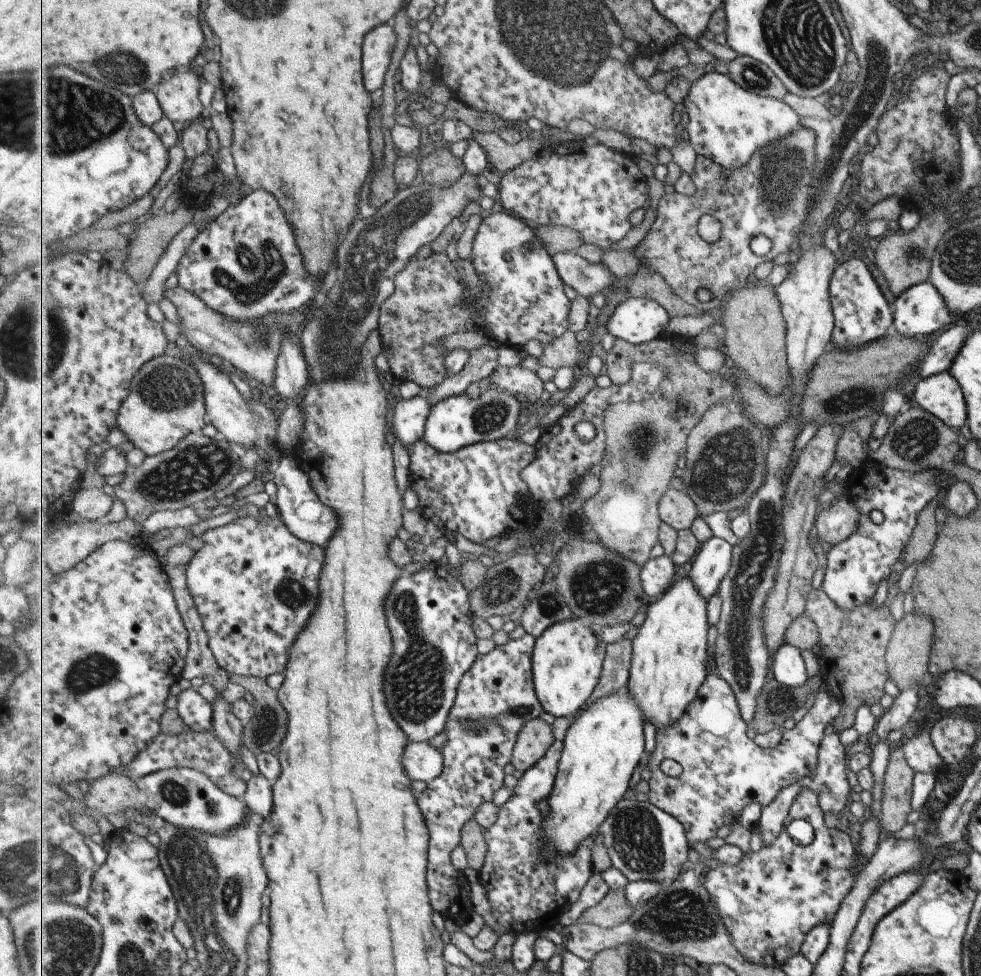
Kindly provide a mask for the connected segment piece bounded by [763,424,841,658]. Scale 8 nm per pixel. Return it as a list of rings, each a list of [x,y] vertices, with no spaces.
[[[825,424],[815,432],[815,436],[807,441],[807,444],[798,451],[797,466],[791,474],[790,483],[787,484],[787,502],[783,512],[783,532],[786,533],[786,547],[783,548],[782,559],[779,560],[778,583],[767,600],[766,611],[763,612],[763,621],[766,622],[767,646],[771,648],[772,658],[779,648],[786,643],[786,634],[791,624],[799,618],[803,612],[805,598],[811,592],[811,576],[817,570],[817,558],[807,542],[809,530],[813,526],[815,518],[815,498],[817,492],[823,488],[821,474],[833,464],[835,446],[841,436],[841,425]]]

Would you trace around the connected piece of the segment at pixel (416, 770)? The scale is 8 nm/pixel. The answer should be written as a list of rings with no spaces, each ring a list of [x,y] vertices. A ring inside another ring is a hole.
[[[415,742],[407,748],[403,762],[413,780],[423,780],[428,784],[443,772],[444,750],[430,746],[429,742]]]

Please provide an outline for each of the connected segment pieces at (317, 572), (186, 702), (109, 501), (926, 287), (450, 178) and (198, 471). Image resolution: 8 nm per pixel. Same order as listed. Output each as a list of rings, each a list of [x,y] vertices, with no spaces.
[[[255,511],[241,513],[238,519],[222,527],[207,530],[203,541],[204,545],[196,552],[187,570],[187,580],[210,633],[215,658],[228,673],[237,676],[265,679],[272,674],[283,674],[295,640],[314,615],[326,548],[301,540],[282,517],[269,517]]]
[[[187,689],[178,694],[179,714],[183,717],[185,724],[195,732],[213,731],[213,707],[199,692]]]
[[[101,488],[81,489],[75,497],[73,510],[81,519],[101,521],[111,510],[114,499]]]
[[[929,279],[922,283],[910,286],[899,293],[893,302],[891,331],[908,339],[929,336],[931,332],[943,330],[947,324],[959,317],[955,312],[947,312],[947,306],[939,292],[931,286]]]
[[[438,148],[420,159],[421,178],[439,187],[451,187],[466,172],[464,157],[455,158],[450,149]]]
[[[201,432],[193,433],[185,436],[177,446],[161,452],[161,454],[145,455],[139,466],[130,467],[124,474],[123,480],[114,487],[114,494],[123,503],[126,516],[142,524],[149,516],[153,516],[155,512],[175,512],[187,507],[201,505],[203,500],[215,496],[215,492],[223,491],[227,486],[231,486],[231,482],[241,472],[241,468],[243,466],[239,463],[239,457],[231,454],[229,443],[226,439],[217,441],[213,437],[208,438]]]

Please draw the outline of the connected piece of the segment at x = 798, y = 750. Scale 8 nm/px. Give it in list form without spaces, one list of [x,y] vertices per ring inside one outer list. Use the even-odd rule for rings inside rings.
[[[713,670],[699,691],[698,699],[690,704],[683,720],[667,728],[667,732],[663,730],[656,732],[656,747],[648,762],[652,774],[648,781],[649,800],[682,821],[687,828],[687,838],[691,843],[704,843],[715,838],[721,826],[730,826],[740,820],[745,806],[753,802],[759,803],[762,807],[769,806],[775,802],[779,792],[783,792],[783,788],[814,774],[815,768],[818,767],[818,748],[821,746],[822,736],[825,734],[827,724],[834,720],[839,711],[840,702],[824,688],[819,688],[815,693],[813,704],[803,714],[803,718],[795,725],[787,726],[779,746],[763,748],[755,742],[755,739],[747,736],[747,722],[743,718],[733,688]],[[667,759],[674,760],[682,767],[679,776],[667,776],[661,770],[661,762]]]

